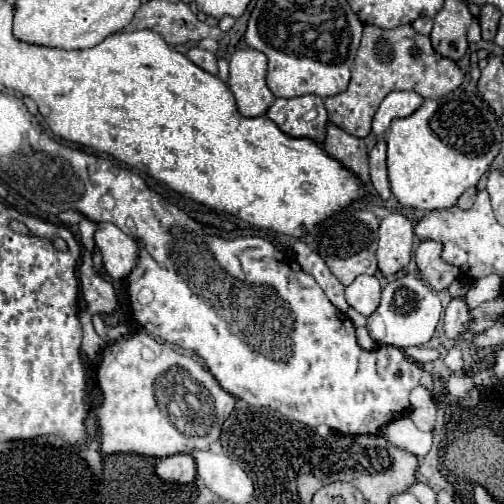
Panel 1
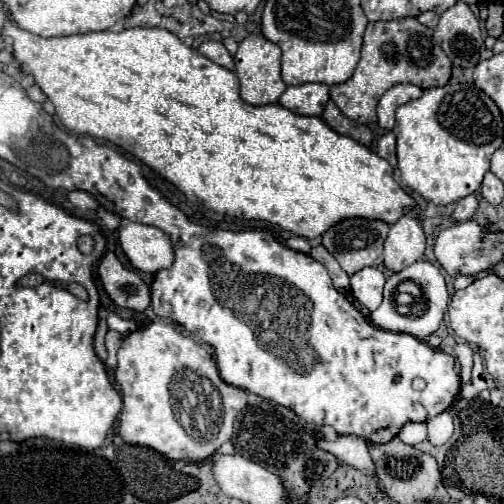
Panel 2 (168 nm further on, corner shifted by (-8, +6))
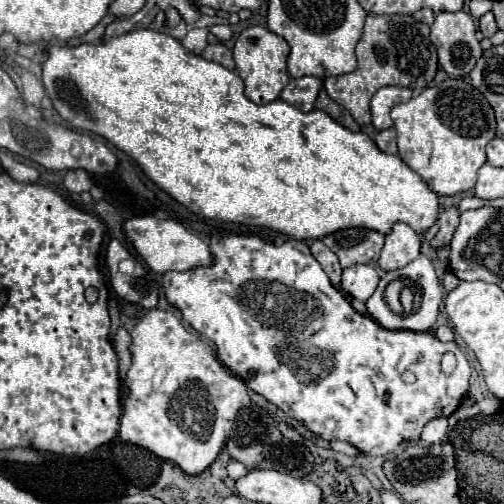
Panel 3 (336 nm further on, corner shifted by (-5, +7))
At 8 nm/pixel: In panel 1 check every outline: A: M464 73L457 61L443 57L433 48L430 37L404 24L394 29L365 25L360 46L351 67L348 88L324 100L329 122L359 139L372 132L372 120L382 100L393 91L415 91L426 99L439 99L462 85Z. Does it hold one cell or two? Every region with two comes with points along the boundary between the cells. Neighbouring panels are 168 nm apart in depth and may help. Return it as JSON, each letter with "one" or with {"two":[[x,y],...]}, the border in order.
{"A":"one"}

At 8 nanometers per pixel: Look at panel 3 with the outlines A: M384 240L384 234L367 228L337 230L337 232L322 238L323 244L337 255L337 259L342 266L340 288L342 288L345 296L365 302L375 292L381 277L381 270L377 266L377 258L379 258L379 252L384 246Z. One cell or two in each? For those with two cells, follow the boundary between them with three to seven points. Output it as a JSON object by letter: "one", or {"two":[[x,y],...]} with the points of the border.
{"A":{"two":[[376,264],[359,263],[342,269]]}}

